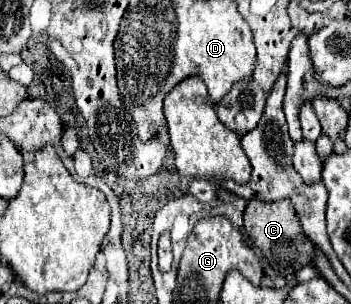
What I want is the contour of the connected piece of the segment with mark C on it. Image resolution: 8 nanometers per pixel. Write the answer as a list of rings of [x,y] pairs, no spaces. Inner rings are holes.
[[[256,199],[248,201],[244,211],[244,231],[250,237],[252,245],[258,247],[262,255],[274,263],[274,269],[278,275],[284,275],[286,279],[290,279],[298,269],[312,265],[312,255],[316,253],[316,247],[302,233],[294,207],[288,199],[274,201],[274,203],[260,203]]]

